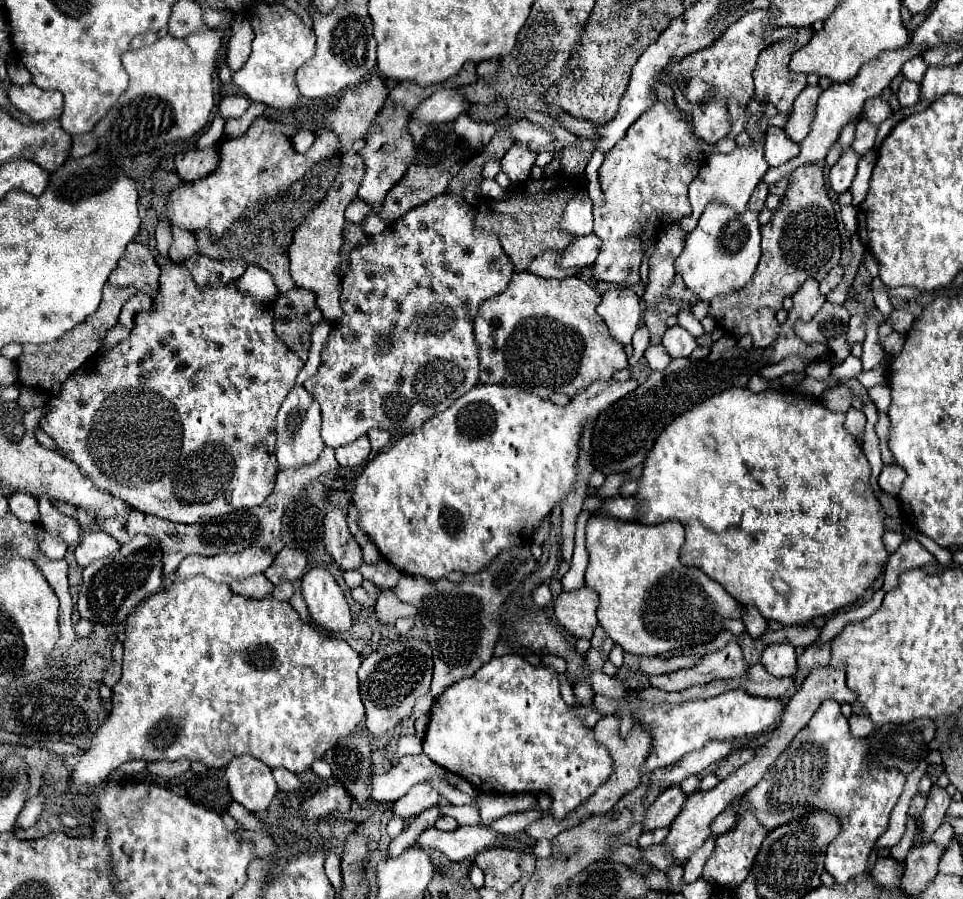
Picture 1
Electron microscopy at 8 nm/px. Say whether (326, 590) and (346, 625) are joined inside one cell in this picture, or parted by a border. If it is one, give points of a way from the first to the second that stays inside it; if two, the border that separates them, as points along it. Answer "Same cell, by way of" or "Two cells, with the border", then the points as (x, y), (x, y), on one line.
Same cell, by way of (337, 605)

